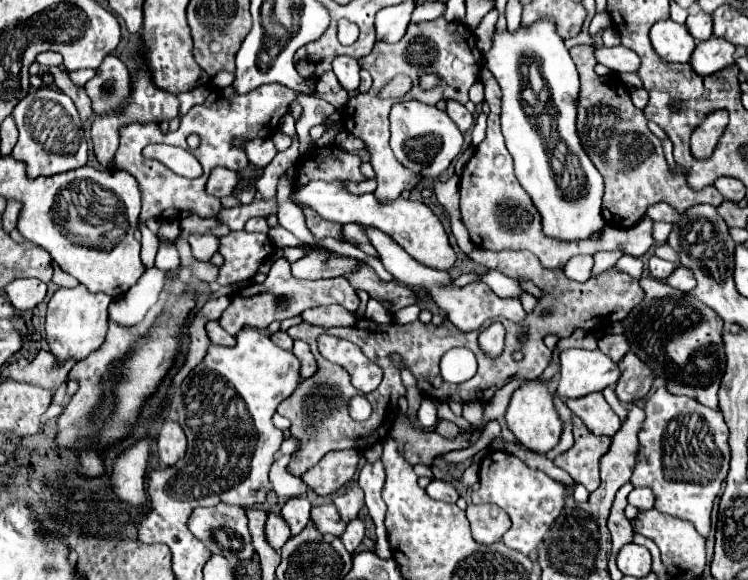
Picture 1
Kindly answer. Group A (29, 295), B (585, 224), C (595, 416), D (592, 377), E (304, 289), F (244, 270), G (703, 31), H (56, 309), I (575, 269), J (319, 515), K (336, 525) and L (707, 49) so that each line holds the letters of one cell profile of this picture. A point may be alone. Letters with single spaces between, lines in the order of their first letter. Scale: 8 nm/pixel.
A
B
C
D
E
F
G
H
I
J K
L

